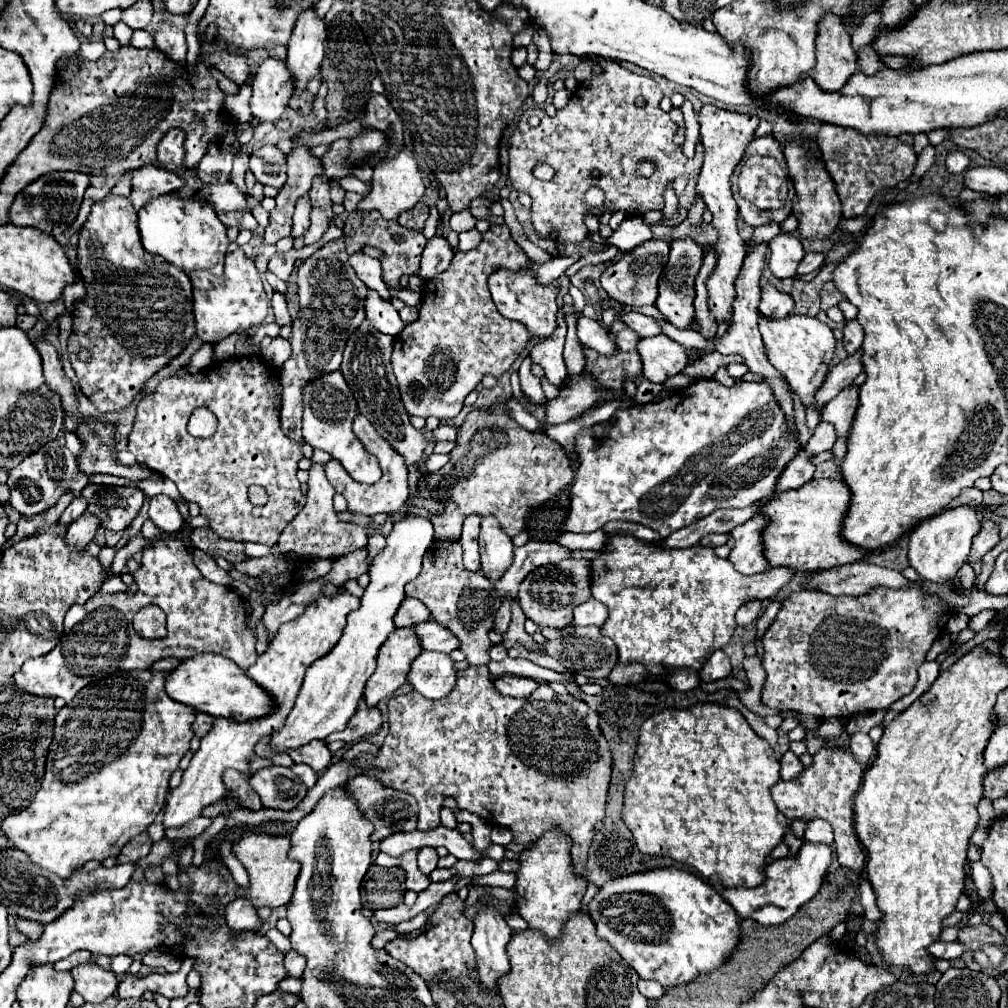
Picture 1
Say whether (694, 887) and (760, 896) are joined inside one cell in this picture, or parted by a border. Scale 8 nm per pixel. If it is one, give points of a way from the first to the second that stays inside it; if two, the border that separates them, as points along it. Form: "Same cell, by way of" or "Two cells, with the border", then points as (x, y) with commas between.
Two cells, with the border (720, 891), (721, 895), (730, 903), (730, 906), (732, 906), (732, 908), (736, 910), (737, 915), (741, 916), (741, 919)

